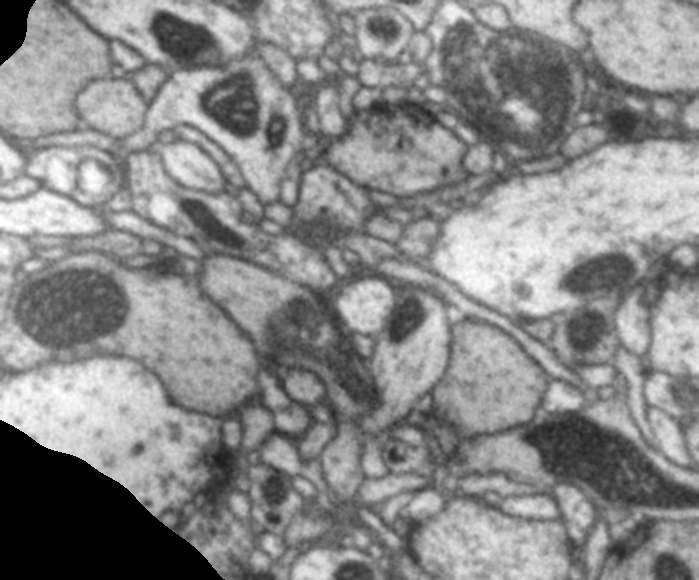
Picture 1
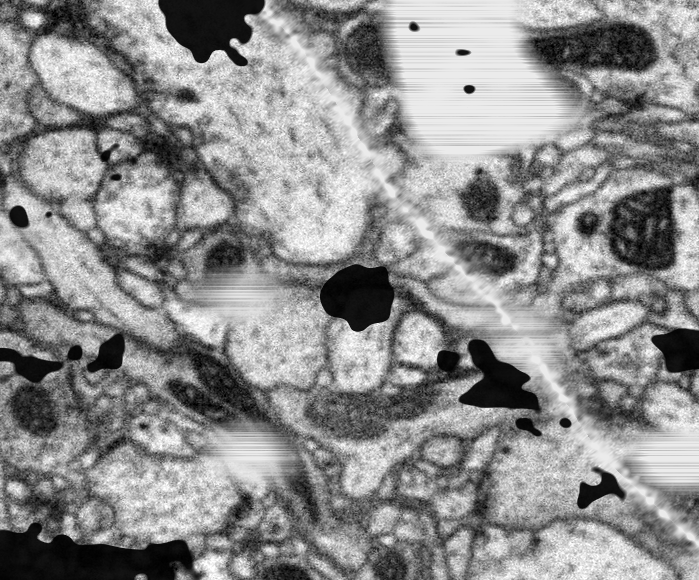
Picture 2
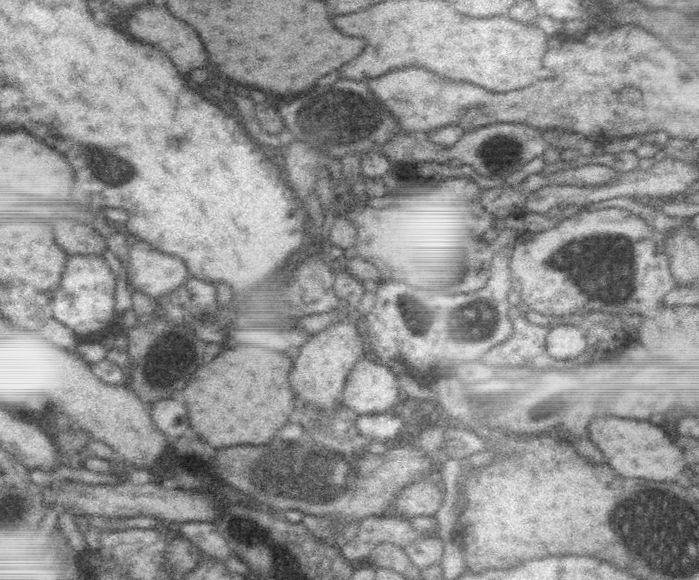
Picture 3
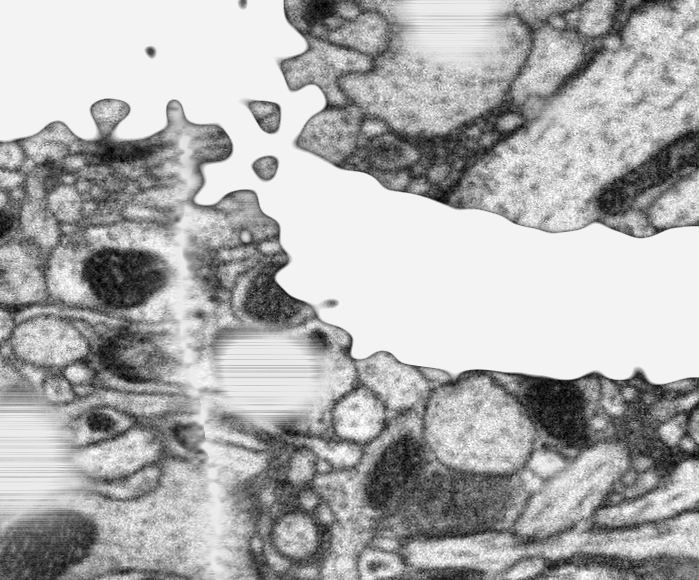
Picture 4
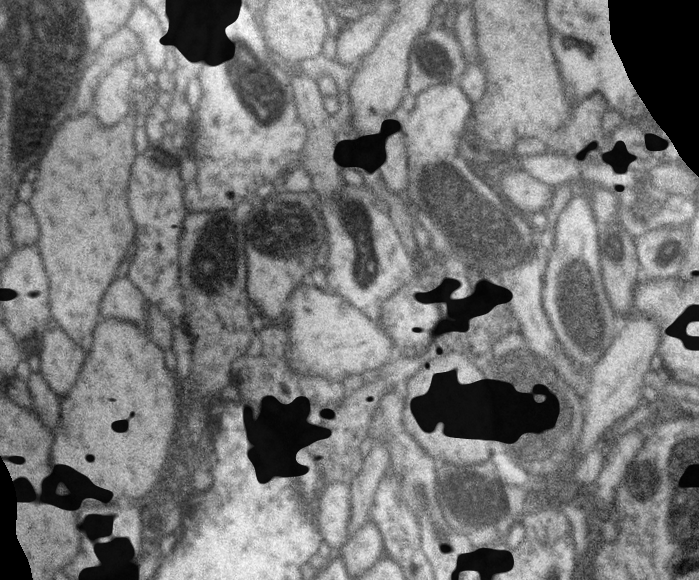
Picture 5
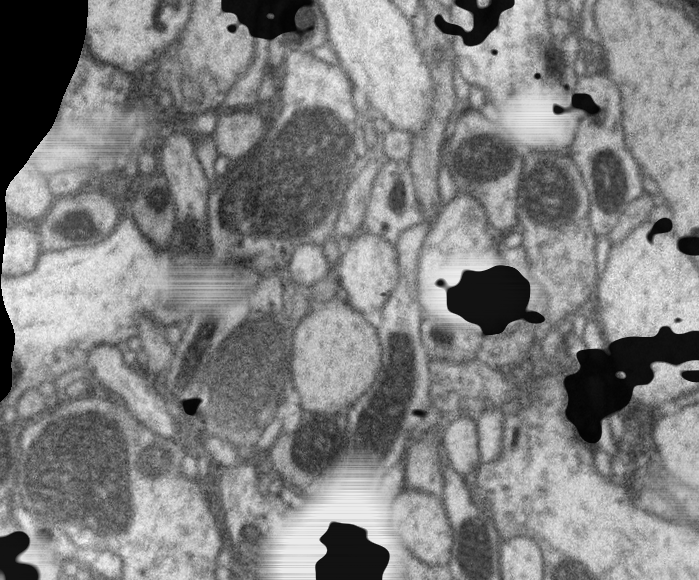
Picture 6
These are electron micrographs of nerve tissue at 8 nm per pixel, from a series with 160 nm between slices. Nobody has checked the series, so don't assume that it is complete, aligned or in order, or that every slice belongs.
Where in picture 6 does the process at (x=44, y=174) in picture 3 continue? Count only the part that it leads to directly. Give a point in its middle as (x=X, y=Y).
(x=521, y=571)

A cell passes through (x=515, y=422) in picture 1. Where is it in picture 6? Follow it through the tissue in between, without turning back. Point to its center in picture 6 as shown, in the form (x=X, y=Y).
(x=335, y=355)

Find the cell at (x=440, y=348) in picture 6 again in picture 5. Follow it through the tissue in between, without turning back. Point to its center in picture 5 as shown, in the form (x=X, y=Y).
(x=322, y=391)

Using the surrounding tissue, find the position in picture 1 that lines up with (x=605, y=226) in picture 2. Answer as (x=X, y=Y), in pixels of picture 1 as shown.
(x=266, y=104)

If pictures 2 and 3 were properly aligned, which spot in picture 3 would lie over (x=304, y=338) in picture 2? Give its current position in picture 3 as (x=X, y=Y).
(x=263, y=407)

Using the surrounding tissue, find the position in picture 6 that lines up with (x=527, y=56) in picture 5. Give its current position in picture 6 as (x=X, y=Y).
(x=212, y=14)

